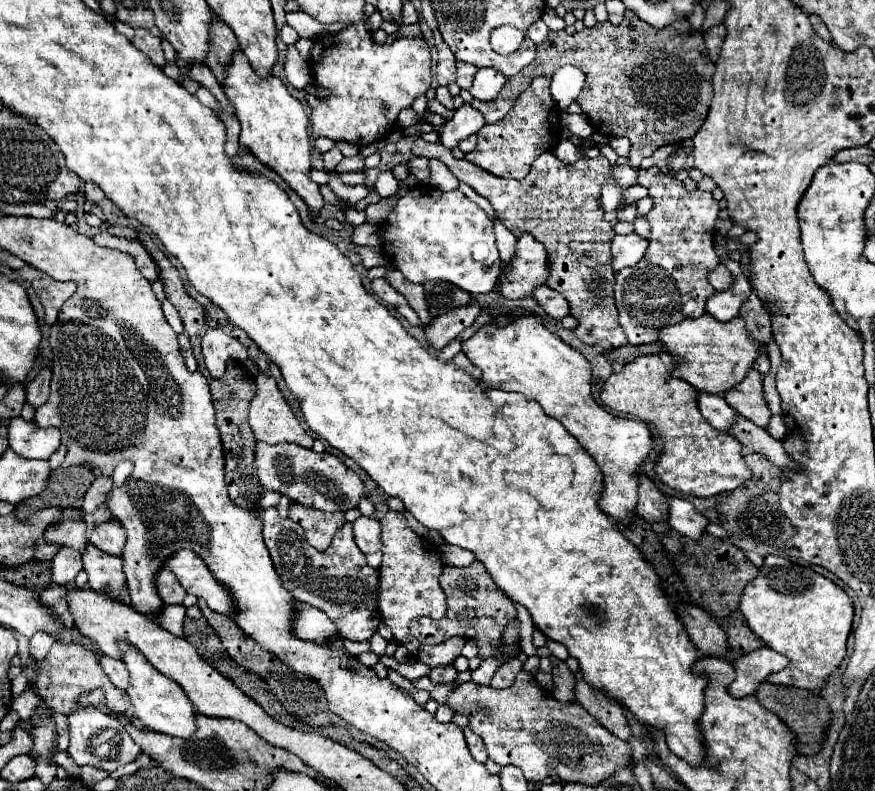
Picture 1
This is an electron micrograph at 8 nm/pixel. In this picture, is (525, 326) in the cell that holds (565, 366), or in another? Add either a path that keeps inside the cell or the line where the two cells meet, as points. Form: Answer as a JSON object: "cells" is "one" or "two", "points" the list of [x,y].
{"cells":"one","points":[[540,349]]}

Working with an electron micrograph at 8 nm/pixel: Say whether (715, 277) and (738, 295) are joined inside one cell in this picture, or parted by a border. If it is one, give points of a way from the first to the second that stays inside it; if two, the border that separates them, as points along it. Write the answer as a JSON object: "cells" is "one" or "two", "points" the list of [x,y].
{"cells":"two","points":[[717,292],[727,291],[728,289],[731,289],[735,283],[735,277],[733,276],[733,273],[725,266],[724,263]]}

